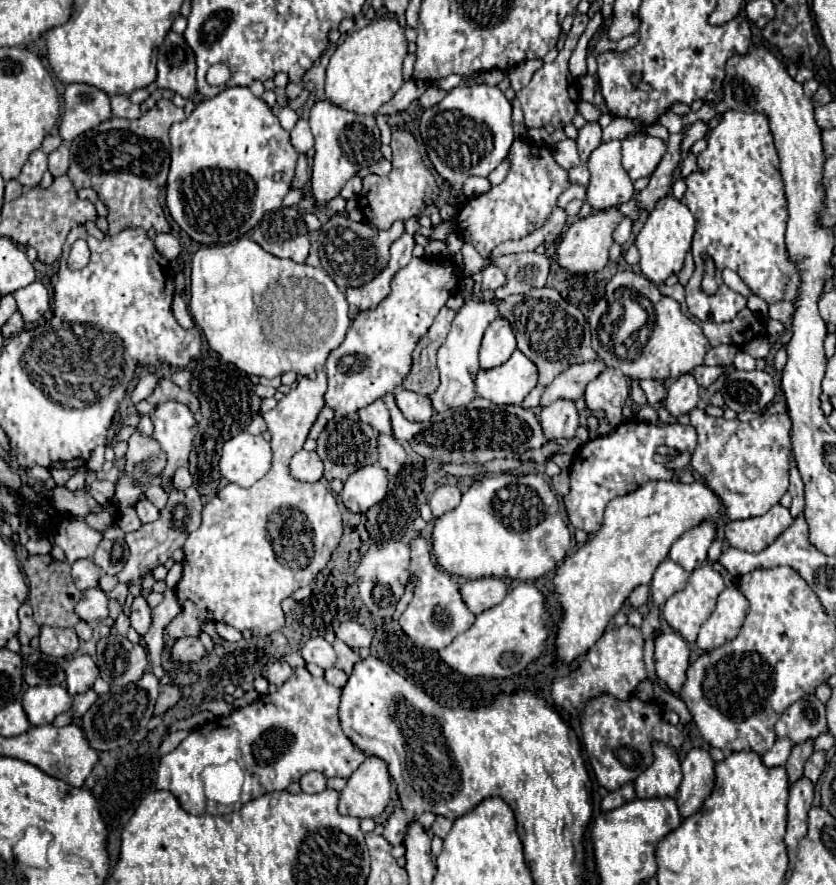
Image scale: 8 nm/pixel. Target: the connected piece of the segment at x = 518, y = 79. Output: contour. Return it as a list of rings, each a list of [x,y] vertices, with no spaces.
[[[529,60],[529,62],[521,62],[521,66],[515,66],[513,70],[509,70],[507,78],[511,80],[511,88],[519,90],[519,88],[527,86],[531,76],[533,76],[533,72],[537,68],[541,68],[541,64],[543,64],[541,60]]]

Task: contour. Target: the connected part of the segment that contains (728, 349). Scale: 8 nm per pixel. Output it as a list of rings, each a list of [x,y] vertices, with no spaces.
[[[715,346],[705,356],[705,366],[727,366],[733,364],[733,358],[737,354],[735,346]]]

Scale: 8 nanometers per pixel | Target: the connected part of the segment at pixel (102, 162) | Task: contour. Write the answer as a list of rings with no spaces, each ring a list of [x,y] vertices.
[[[161,100],[159,106],[137,120],[109,118],[69,144],[67,176],[77,190],[93,188],[97,192],[99,200],[109,210],[109,234],[135,226],[153,226],[157,232],[169,232],[169,224],[159,206],[163,184],[159,176],[167,176],[169,172],[169,128],[185,118],[183,108],[177,108],[171,100]]]

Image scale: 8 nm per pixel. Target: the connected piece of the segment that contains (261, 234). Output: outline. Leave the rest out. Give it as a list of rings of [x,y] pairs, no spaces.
[[[295,206],[279,208],[261,218],[253,228],[253,240],[277,258],[291,258],[305,264],[309,254],[307,226]]]

